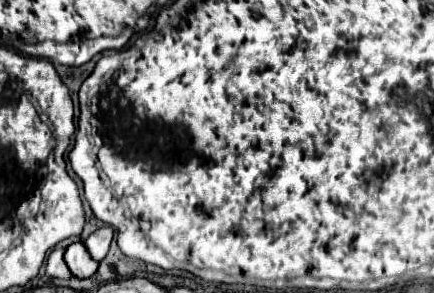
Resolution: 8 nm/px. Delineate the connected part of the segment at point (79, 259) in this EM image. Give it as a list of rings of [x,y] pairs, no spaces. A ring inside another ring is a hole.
[[[72,243],[68,249],[66,249],[66,255],[64,255],[64,261],[66,265],[70,267],[70,271],[76,275],[76,277],[92,277],[98,269],[98,263],[90,257],[88,249],[84,247],[84,243]]]

